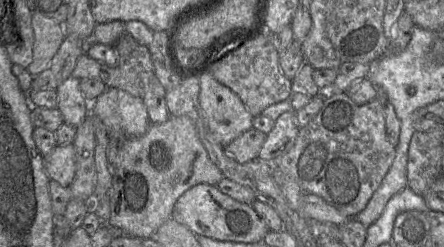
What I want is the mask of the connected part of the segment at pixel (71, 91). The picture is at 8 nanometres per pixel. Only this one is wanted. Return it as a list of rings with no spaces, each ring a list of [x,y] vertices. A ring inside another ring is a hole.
[[[70,76],[57,88],[57,109],[63,120],[74,127],[79,126],[90,114],[90,102],[79,88],[79,80]]]

